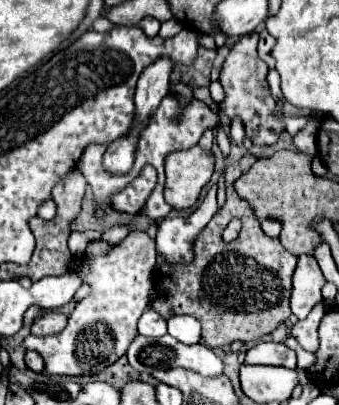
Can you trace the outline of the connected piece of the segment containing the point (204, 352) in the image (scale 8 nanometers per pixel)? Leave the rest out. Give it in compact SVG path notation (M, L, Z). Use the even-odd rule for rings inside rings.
M137 335L127 349L127 359L129 359L131 367L139 373L153 373L153 371L159 371L159 369L181 367L181 369L191 369L191 371L195 371L203 377L219 377L225 371L225 361L215 351L211 351L207 345L203 345L203 343L185 345L171 335L163 335L159 339Z

